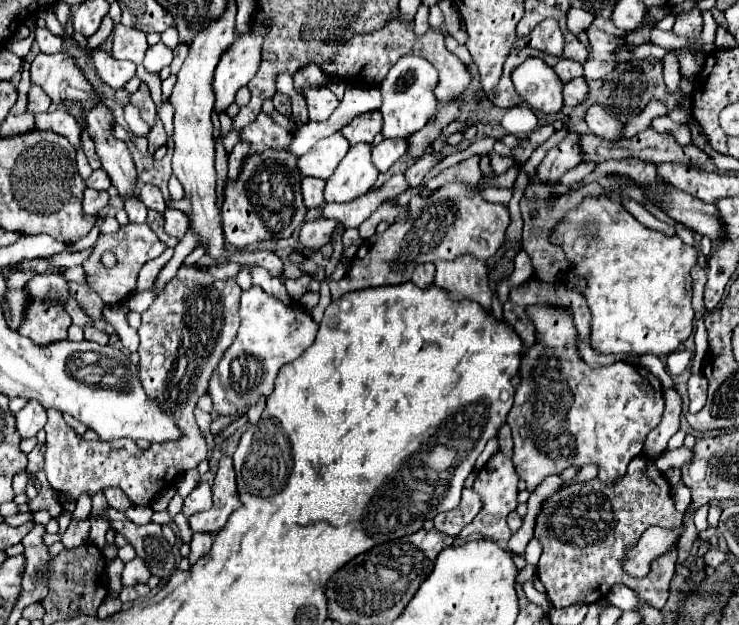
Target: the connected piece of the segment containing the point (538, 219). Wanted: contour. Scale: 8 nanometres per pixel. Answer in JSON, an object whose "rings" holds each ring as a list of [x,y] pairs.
{"rings":[[[590,183],[590,185],[584,185],[580,189],[570,189],[568,193],[560,195],[550,209],[548,209],[546,201],[528,201],[528,199],[522,199],[520,201],[520,211],[522,211],[522,219],[524,219],[522,247],[528,251],[528,255],[532,259],[532,265],[534,265],[534,271],[536,271],[536,279],[546,281],[548,277],[552,277],[556,273],[566,273],[568,271],[570,263],[568,263],[562,247],[560,245],[554,245],[550,241],[552,229],[558,225],[558,219],[562,219],[568,211],[572,211],[574,207],[578,207],[586,195],[602,195],[602,193],[604,193],[604,189],[598,183]]]}

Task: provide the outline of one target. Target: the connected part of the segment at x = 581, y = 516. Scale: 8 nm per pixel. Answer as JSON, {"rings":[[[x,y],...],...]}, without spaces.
{"rings":[[[638,455],[630,461],[626,477],[616,487],[606,487],[598,479],[590,479],[554,491],[542,503],[534,529],[534,537],[542,543],[538,579],[544,583],[552,607],[566,609],[578,603],[598,603],[608,595],[612,585],[624,583],[632,587],[640,599],[662,609],[668,601],[668,587],[676,571],[678,549],[672,547],[666,555],[654,559],[650,575],[642,579],[622,573],[620,567],[624,549],[636,543],[650,525],[674,531],[684,525],[684,513],[676,511],[664,473],[656,467],[654,459],[646,455]]]}

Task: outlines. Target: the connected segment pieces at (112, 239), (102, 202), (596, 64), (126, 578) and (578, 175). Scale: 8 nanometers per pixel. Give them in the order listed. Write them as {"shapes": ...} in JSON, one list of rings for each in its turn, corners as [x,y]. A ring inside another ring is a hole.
{"shapes":[[[[128,223],[118,233],[100,235],[98,241],[96,241],[96,245],[94,245],[92,255],[84,261],[82,267],[86,269],[86,273],[90,277],[88,281],[90,281],[92,289],[102,297],[102,301],[106,305],[116,305],[116,303],[122,303],[134,291],[136,279],[138,279],[138,274],[144,263],[158,257],[158,255],[162,255],[164,249],[166,249],[166,245],[156,237],[156,233],[152,231],[147,223]],[[106,251],[114,253],[114,257],[116,257],[116,265],[114,267],[106,267],[100,261],[100,257]]],[[[94,189],[84,191],[82,207],[88,215],[98,215],[98,211],[102,211],[106,205],[108,205],[108,193],[106,191],[94,191]]],[[[588,27],[586,33],[590,37],[592,53],[590,53],[588,61],[584,63],[584,77],[602,79],[602,77],[606,77],[606,73],[610,73],[614,69],[614,63],[616,63],[614,49],[618,45],[622,45],[622,39],[608,35],[596,27]]],[[[132,559],[126,563],[124,573],[122,573],[122,587],[128,585],[138,585],[138,583],[146,583],[150,579],[150,571],[144,567],[142,559]]],[[[583,161],[575,168],[566,172],[558,181],[561,185],[570,186],[575,181],[580,181],[589,175],[596,167],[596,163],[591,161]]]]}

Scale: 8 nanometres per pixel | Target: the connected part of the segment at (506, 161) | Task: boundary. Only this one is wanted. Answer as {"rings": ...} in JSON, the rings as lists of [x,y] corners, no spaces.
{"rings":[[[490,151],[488,157],[490,157],[490,163],[492,163],[492,169],[494,169],[498,175],[504,173],[504,171],[508,171],[510,167],[516,165],[516,161],[514,161],[512,157],[502,157],[502,155],[494,153],[494,151]]]}

